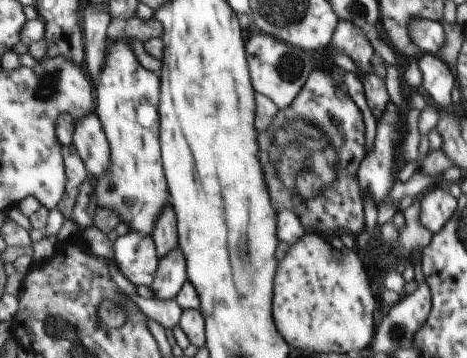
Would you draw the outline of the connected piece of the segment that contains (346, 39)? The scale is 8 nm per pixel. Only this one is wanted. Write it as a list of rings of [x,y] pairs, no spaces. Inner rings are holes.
[[[339,20],[329,47],[350,57],[357,66],[359,77],[371,74],[373,65],[371,57],[375,53],[372,43],[362,29],[356,28],[350,21]]]

